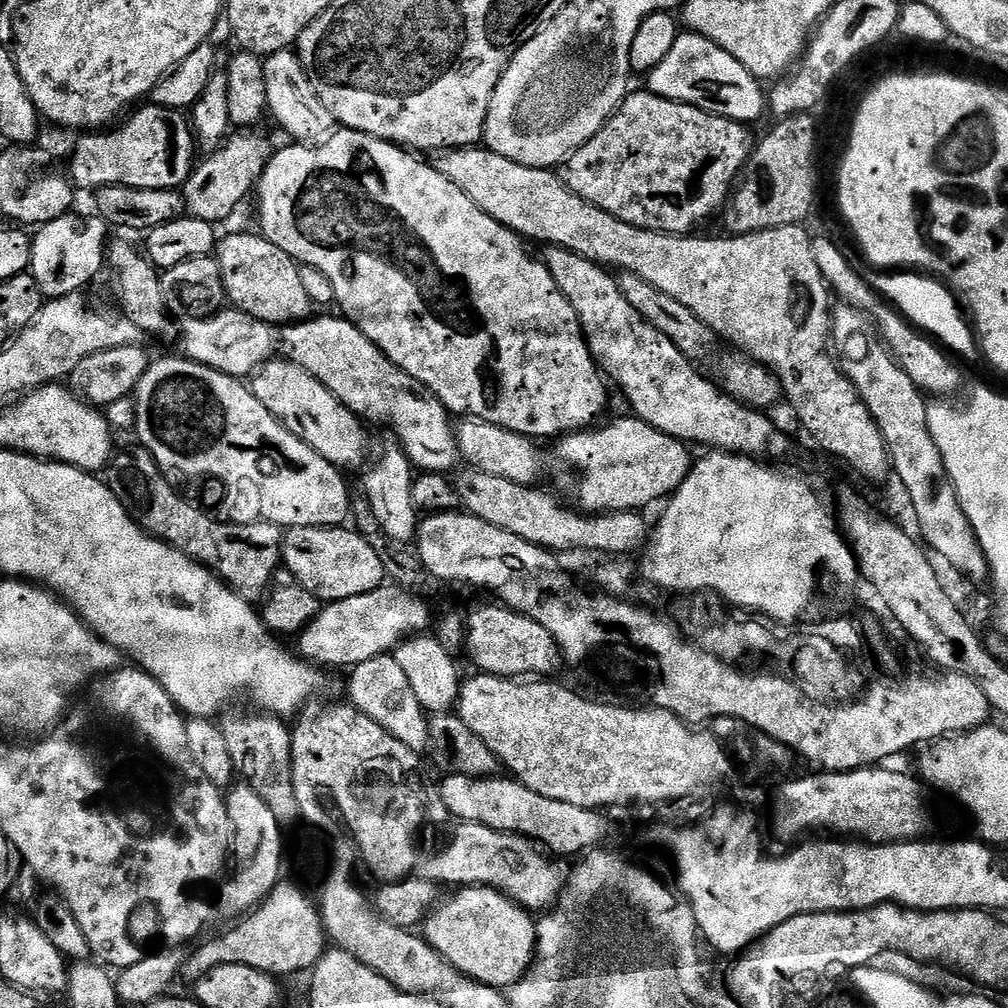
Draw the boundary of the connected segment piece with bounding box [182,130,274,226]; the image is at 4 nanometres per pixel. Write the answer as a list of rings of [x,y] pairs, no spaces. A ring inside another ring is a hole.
[[[240,130],[237,134],[229,135],[221,146],[214,153],[216,164],[204,164],[193,167],[192,173],[188,176],[188,181],[184,183],[182,195],[186,205],[186,212],[189,216],[196,216],[202,222],[210,222],[217,226],[223,225],[223,220],[228,220],[240,208],[240,203],[247,198],[248,195],[253,195],[254,189],[259,185],[260,175],[266,170],[269,160],[272,158],[274,145],[263,136],[262,133],[256,132],[260,130]]]

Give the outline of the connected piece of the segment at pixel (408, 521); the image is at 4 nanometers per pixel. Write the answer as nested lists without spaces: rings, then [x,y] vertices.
[[[392,442],[392,445],[376,461],[374,460],[367,465],[363,473],[365,474],[363,499],[368,501],[378,526],[388,539],[397,545],[407,545],[417,539],[422,519],[422,512],[416,506],[416,495],[412,489],[414,465],[404,449],[396,442]]]

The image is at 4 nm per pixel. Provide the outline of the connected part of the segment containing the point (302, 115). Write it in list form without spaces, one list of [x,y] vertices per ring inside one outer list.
[[[285,50],[270,54],[264,60],[264,77],[266,78],[266,102],[268,112],[273,115],[280,128],[286,135],[292,136],[293,141],[302,144],[320,144],[332,135],[337,123],[322,106],[318,98],[318,90],[310,82],[310,78],[304,73],[304,67],[299,55],[295,51]]]

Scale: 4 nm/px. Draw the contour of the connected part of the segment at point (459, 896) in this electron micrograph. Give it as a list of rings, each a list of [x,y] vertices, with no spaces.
[[[464,886],[452,897],[441,899],[428,914],[422,925],[422,935],[429,946],[438,950],[445,958],[455,964],[465,975],[471,976],[484,984],[504,990],[523,979],[529,973],[536,954],[537,937],[535,919],[521,908],[516,901],[499,892],[496,888]]]

